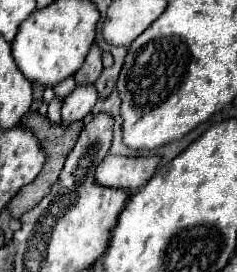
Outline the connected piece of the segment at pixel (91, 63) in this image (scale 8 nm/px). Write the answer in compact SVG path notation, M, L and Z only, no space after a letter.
M97 44L91 46L89 54L87 54L87 60L83 64L83 68L75 74L75 84L77 86L85 86L85 84L93 84L99 74L103 70L103 64L101 64L101 50Z

